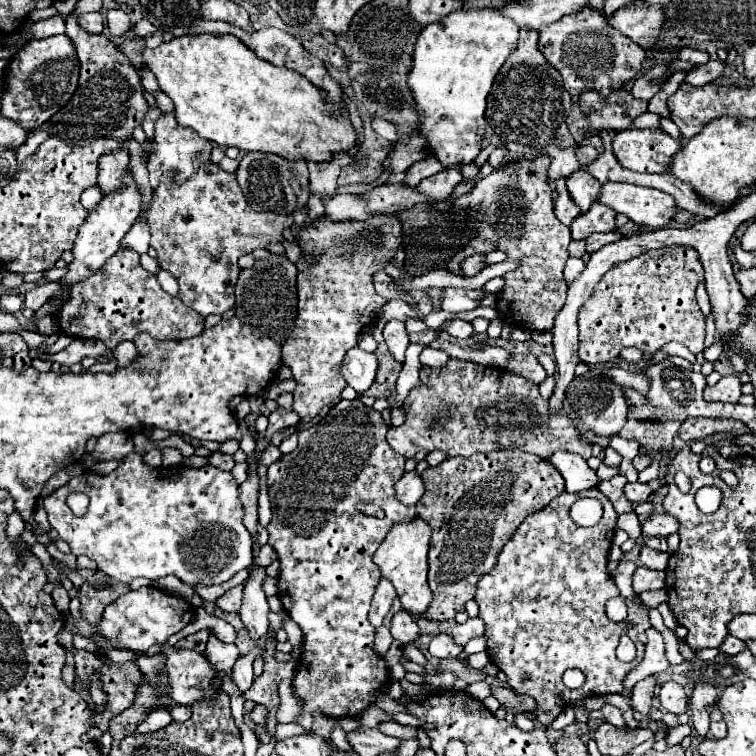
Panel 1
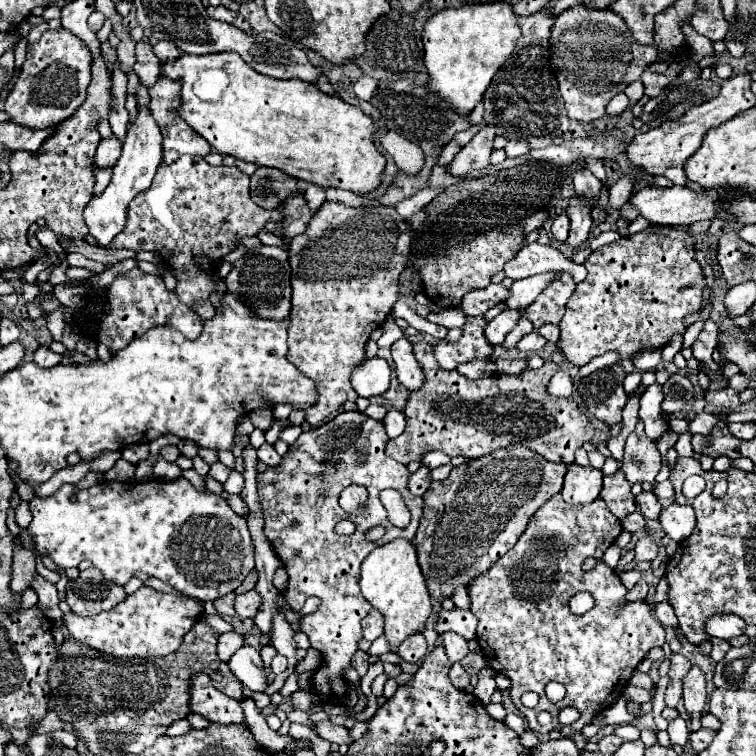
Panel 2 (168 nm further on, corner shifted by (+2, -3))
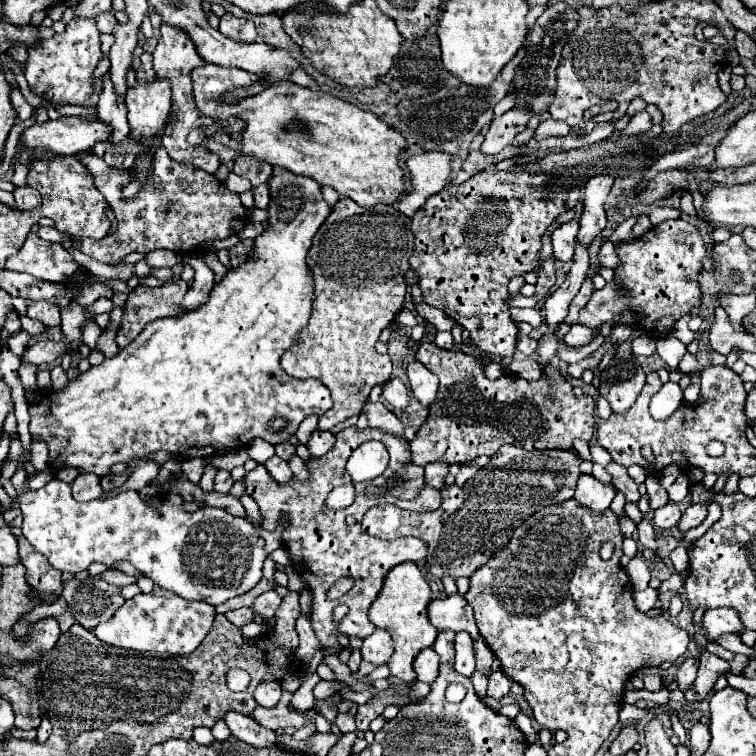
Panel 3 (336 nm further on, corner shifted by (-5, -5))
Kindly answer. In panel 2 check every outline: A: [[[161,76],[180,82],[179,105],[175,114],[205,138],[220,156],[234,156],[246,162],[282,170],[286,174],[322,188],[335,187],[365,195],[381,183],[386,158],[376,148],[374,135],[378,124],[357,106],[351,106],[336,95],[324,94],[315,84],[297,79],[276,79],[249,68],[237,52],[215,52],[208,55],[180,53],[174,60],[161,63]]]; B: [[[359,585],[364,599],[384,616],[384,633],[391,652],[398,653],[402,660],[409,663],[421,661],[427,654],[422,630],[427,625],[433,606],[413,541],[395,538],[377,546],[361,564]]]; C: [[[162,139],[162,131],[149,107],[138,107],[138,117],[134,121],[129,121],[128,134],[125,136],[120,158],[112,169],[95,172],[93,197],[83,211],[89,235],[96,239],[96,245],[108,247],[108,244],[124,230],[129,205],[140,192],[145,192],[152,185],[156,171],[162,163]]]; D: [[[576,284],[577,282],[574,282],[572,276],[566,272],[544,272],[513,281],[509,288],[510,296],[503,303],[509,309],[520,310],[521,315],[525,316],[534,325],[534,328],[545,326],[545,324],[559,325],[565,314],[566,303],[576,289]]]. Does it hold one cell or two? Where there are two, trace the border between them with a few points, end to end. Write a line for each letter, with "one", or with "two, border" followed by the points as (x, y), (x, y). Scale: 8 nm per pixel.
A: one
B: two, border (421, 633), (417, 631), (409, 635), (396, 648), (397, 652)
C: two, border (111, 169), (108, 183), (98, 195), (93, 197)
D: two, border (557, 273), (535, 298), (520, 310)

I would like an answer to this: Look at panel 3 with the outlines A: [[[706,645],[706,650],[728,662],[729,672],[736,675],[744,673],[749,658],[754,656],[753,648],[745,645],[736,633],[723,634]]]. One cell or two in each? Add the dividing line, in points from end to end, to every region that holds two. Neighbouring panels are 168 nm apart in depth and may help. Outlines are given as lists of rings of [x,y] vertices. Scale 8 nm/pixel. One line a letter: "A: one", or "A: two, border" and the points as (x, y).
A: two, border (714, 642), (733, 652), (741, 652), (748, 659)

